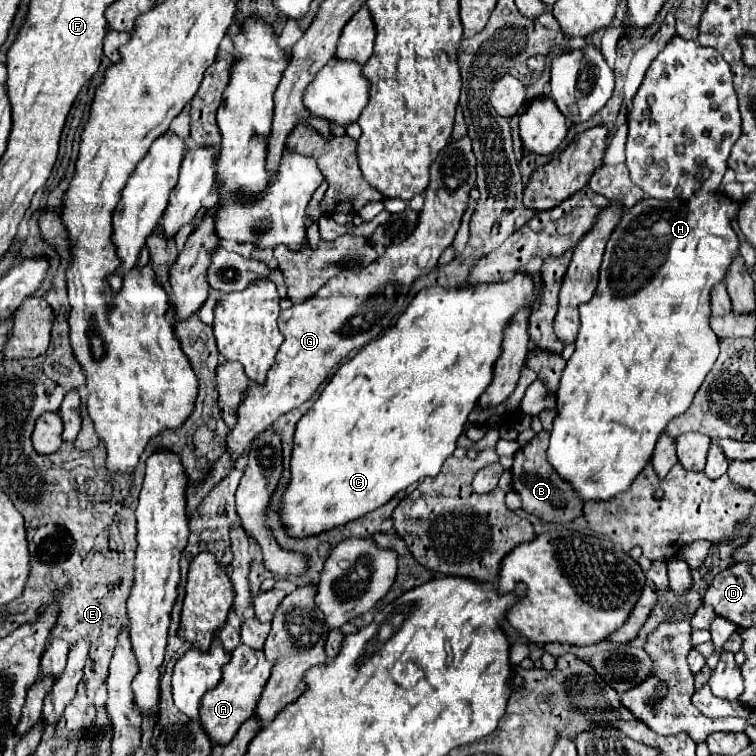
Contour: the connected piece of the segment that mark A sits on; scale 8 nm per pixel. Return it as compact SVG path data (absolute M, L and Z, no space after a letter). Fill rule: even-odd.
M241 644L231 652L231 662L223 666L221 682L217 684L217 688L207 692L207 696L203 696L203 704L201 704L199 720L205 732L209 734L211 742L227 744L235 736L239 726L253 716L259 696L271 676L271 668L273 668L273 662L267 660L261 650L253 650Z

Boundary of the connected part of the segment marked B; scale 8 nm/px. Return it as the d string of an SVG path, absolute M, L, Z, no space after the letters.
M543 430L539 434L535 434L535 438L515 454L513 468L511 468L511 486L521 496L521 508L527 514L541 518L543 522L567 524L573 518L581 516L583 502L577 496L577 492L571 488L571 484L565 482L563 478L559 478L557 472L547 462L547 456L545 456L547 444L549 444L549 432Z

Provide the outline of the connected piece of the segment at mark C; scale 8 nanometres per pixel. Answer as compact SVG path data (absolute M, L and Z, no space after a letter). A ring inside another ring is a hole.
M515 272L515 276L505 284L477 284L477 286L455 286L455 288L425 288L417 292L417 296L411 300L407 310L399 316L399 320L377 340L371 340L367 346L359 350L357 356L353 356L349 362L337 368L329 384L323 388L321 396L315 400L311 410L297 422L295 438L293 438L293 454L291 454L291 480L287 484L287 490L283 492L283 498L279 502L279 518L285 526L285 534L291 538L307 538L317 536L321 532L327 532L331 528L343 526L351 520L357 520L379 506L387 504L397 492L405 490L407 486L419 482L427 476L437 476L443 462L453 454L457 448L457 438L463 432L463 426L467 422L469 412L473 410L479 396L485 392L485 388L491 384L493 378L493 364L497 362L501 354L501 340L503 340L503 328L509 324L515 312L519 312L523 306L533 306L533 302L539 298L535 282L531 274Z

